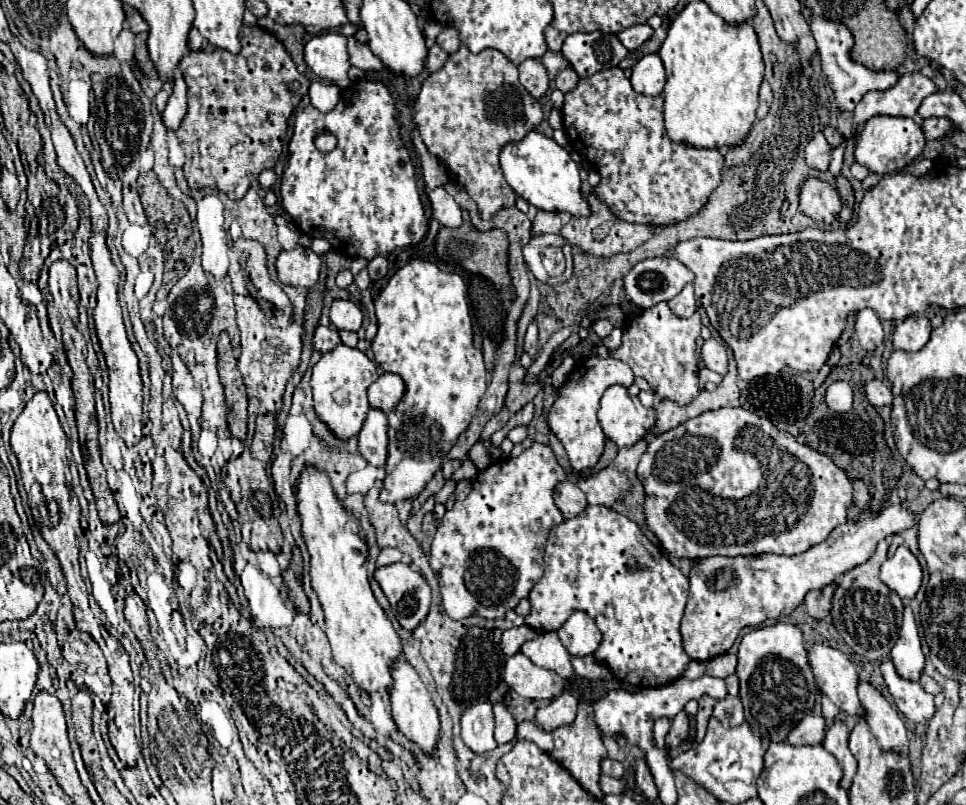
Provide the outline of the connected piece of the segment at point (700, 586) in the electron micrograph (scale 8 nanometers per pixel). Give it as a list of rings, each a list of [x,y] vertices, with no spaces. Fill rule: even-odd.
[[[893,504],[875,518],[867,516],[865,520],[849,520],[847,524],[837,526],[825,542],[797,556],[759,554],[735,558],[709,556],[695,560],[689,574],[689,602],[681,620],[683,650],[691,660],[699,662],[707,662],[729,652],[745,626],[759,626],[769,618],[775,620],[791,614],[809,590],[823,588],[847,570],[863,564],[873,554],[879,540],[903,532],[911,524],[913,514],[901,504]]]

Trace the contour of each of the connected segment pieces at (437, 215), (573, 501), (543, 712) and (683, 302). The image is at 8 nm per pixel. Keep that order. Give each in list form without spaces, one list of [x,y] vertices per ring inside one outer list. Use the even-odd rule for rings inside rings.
[[[443,186],[431,190],[429,200],[431,200],[431,206],[433,206],[433,218],[435,220],[439,220],[447,228],[461,226],[461,222],[463,222],[461,220],[461,208],[455,204],[453,196]]]
[[[567,480],[559,482],[559,486],[555,488],[555,504],[563,512],[565,518],[573,518],[587,508],[587,500],[585,500],[583,490]]]
[[[551,700],[537,710],[537,722],[545,732],[553,732],[559,726],[569,726],[577,714],[577,700]]]
[[[687,284],[675,298],[671,298],[669,302],[669,308],[673,314],[677,314],[679,318],[689,318],[695,310],[697,310],[697,300],[695,300],[695,294],[693,294],[693,286]]]

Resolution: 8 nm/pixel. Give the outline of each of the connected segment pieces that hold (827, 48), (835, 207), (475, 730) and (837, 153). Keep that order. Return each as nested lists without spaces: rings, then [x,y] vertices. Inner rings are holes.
[[[811,16],[811,32],[817,40],[817,48],[821,56],[821,70],[833,88],[835,104],[839,110],[853,110],[867,90],[887,90],[887,86],[893,86],[899,80],[897,72],[875,72],[851,58],[853,34],[845,24],[831,22],[821,16]]]
[[[805,178],[799,184],[799,212],[829,228],[841,212],[841,196],[837,188],[821,178]]]
[[[477,702],[461,714],[461,738],[477,754],[485,754],[497,748],[493,738],[493,710],[489,702]]]
[[[841,136],[841,144],[839,144],[837,148],[833,148],[833,156],[831,156],[831,166],[829,166],[829,172],[831,172],[833,176],[839,176],[839,174],[841,174],[845,146],[847,146],[847,138],[845,138],[845,136]]]

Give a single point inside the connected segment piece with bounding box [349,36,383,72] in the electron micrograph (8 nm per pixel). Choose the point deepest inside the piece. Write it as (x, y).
(360, 56)

